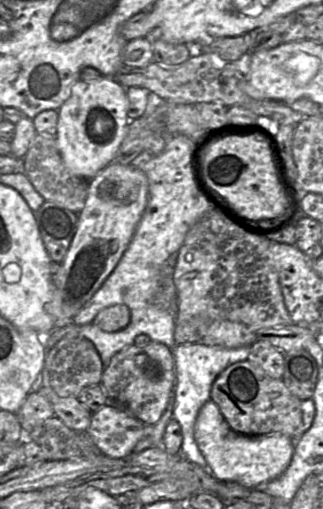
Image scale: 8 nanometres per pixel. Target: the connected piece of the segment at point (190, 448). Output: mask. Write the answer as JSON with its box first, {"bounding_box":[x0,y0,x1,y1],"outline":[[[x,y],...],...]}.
{"bounding_box":[172,343,251,470],"outline":[[[203,343],[176,344],[172,349],[174,357],[174,408],[173,418],[178,421],[182,429],[183,441],[180,455],[182,458],[196,463],[208,470],[206,460],[195,440],[195,422],[202,406],[210,399],[211,388],[217,376],[228,366],[248,359],[251,346],[225,348],[209,346]]]}

